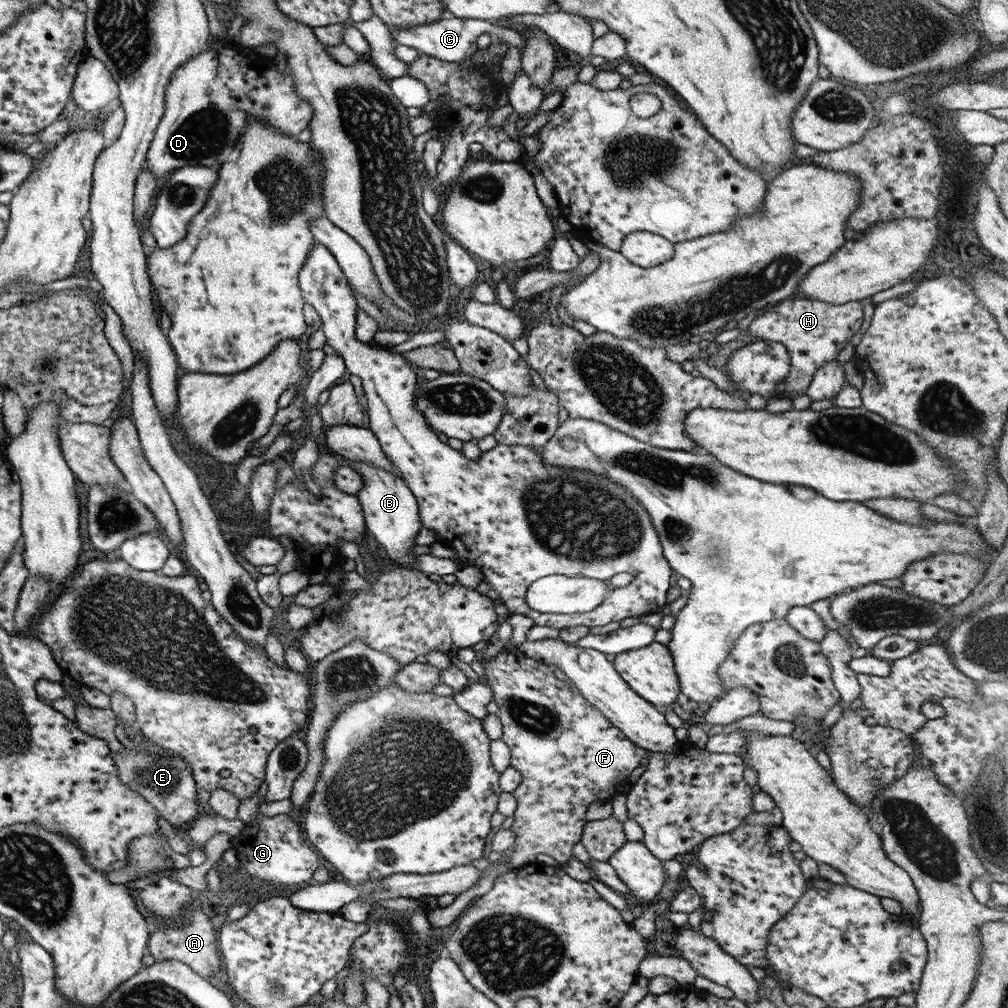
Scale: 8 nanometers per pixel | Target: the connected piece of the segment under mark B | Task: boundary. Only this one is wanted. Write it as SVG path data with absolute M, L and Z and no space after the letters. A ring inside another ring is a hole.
M351 459L343 463L358 472L362 478L361 488L354 495L359 501L367 532L384 548L394 562L393 564L414 569L416 556L407 554L415 546L413 538L421 526L416 500L412 492L405 486L401 477L375 465Z

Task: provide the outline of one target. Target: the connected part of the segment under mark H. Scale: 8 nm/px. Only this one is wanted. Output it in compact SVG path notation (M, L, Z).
M784 299L773 310L753 318L743 335L721 344L721 349L706 359L707 364L724 372L722 368L726 365L727 357L730 357L734 350L749 343L749 336L755 336L757 340L780 342L787 349L790 367L788 375L775 387L775 396L785 398L790 395L790 392L804 392L811 383L813 373L824 362L835 360L838 352L859 330L863 314L861 307L859 301L847 301L843 304L832 305L811 299Z

